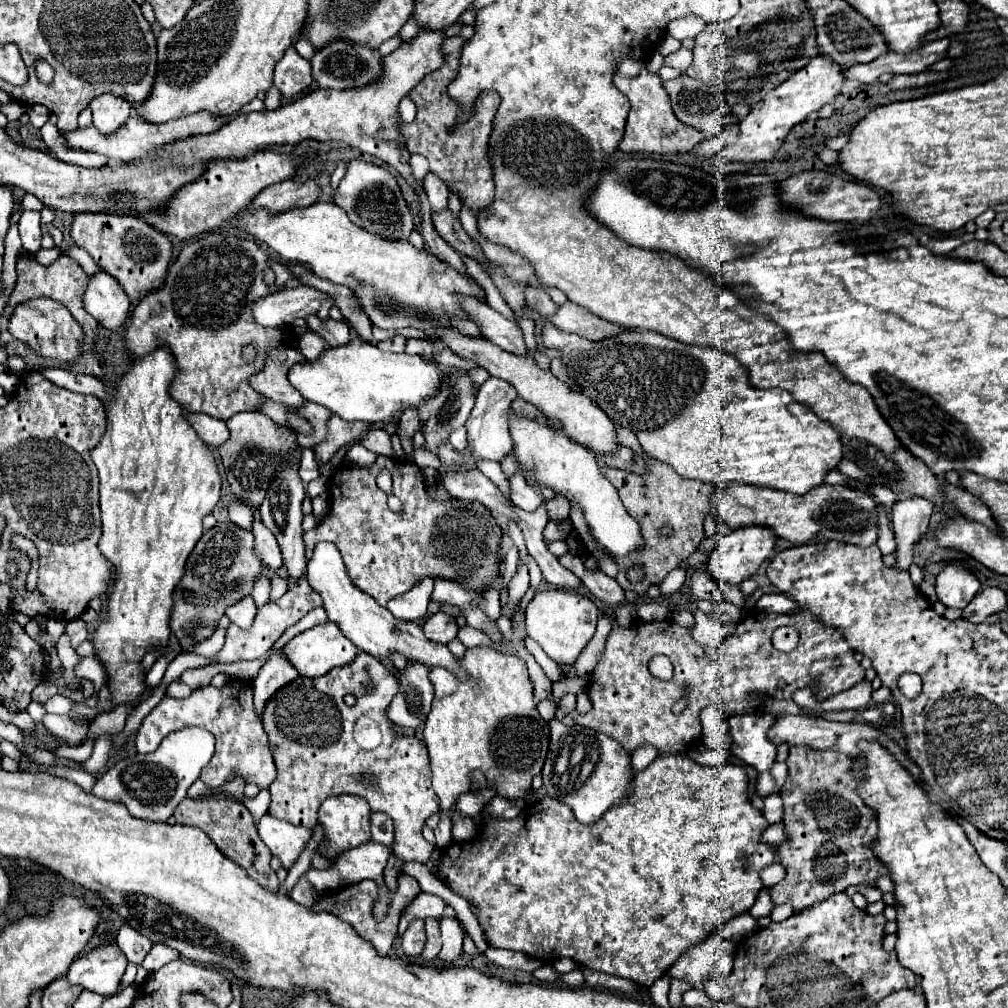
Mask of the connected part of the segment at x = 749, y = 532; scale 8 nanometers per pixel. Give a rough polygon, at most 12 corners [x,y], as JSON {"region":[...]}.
{"region":[[733,529],[709,557],[719,583],[741,583],[773,557],[775,531]]}

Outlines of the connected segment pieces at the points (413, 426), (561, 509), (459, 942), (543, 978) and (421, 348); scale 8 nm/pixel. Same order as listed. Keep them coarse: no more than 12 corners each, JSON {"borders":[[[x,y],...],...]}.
{"borders":[[[417,409],[401,413],[399,439],[405,460],[414,463],[412,444],[419,431]],[[565,497],[545,501],[551,521],[569,517],[569,501]],[[439,919],[441,963],[453,963],[463,953],[463,927],[457,919]],[[541,965],[533,973],[541,983],[559,985],[555,967]],[[407,339],[405,353],[431,357],[433,345],[425,339]]]}

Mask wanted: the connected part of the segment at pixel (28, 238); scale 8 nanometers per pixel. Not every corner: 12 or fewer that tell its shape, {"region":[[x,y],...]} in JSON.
{"region":[[23,211],[19,235],[27,253],[41,249],[37,211]]}

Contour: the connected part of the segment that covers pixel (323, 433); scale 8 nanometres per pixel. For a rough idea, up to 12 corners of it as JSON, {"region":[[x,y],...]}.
{"region":[[307,401],[297,413],[313,425],[299,445],[313,449],[327,437],[331,411]]}

